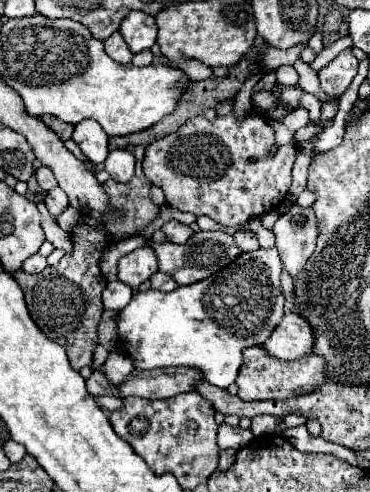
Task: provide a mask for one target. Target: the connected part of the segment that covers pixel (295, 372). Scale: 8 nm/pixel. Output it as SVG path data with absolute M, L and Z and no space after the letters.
M249 347L243 351L243 365L237 375L237 397L243 401L265 401L265 399L291 399L303 393L313 391L321 383L327 381L323 373L323 365L319 355L305 355L301 359L281 363L277 359L269 359L261 347Z

